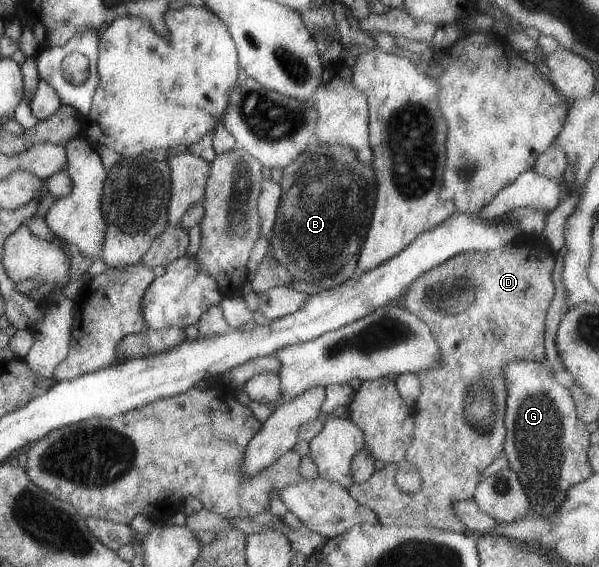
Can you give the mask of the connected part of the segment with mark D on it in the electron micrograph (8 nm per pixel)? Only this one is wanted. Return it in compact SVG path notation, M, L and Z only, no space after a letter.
M520 234L513 239L513 241L507 243L503 247L496 250L485 251L472 251L461 252L454 255L452 258L446 259L443 263L436 265L434 268L429 269L424 274L421 274L417 279L414 279L410 283L409 293L403 295L403 307L408 311L416 315L421 321L427 324L427 327L431 330L433 337L438 345L440 351L440 359L436 362L436 365L428 370L422 370L418 374L415 374L421 384L421 395L413 405L413 419L414 419L414 434L412 437L411 445L408 450L405 451L404 460L417 468L422 479L422 486L418 492L405 493L401 491L394 480L398 464L395 462L386 463L383 469L374 471L373 475L369 477L367 481L362 484L353 484L348 490L361 505L369 507L373 510L378 517L378 522L384 526L413 526L413 527L425 527L431 526L442 530L449 530L452 532L467 532L465 524L454 514L453 504L459 500L471 500L474 497L475 490L479 485L479 482L484 477L487 467L491 465L498 455L504 451L504 441L506 436L506 429L504 426L504 411L506 408L506 385L502 373L504 367L509 362L517 360L529 360L541 362L544 361L544 331L545 331L545 315L549 311L551 301L553 301L553 295L555 293L555 283L551 274L553 268L557 262L558 255L555 254L548 246L545 245L541 234L532 234L531 236Z

